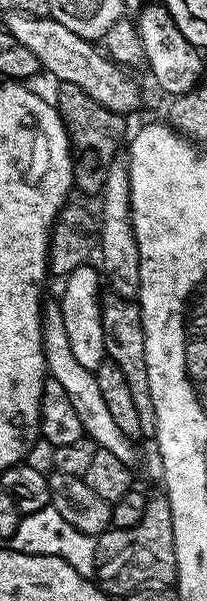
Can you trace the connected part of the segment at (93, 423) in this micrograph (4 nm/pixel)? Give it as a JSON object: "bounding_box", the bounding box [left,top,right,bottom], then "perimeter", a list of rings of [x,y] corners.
{"bounding_box":[42,300,137,467],"perimeter":[[[48,300],[44,304],[42,321],[42,341],[43,352],[46,353],[48,374],[50,378],[60,381],[65,388],[65,393],[72,402],[73,409],[76,410],[77,417],[80,418],[82,429],[86,438],[95,442],[96,446],[103,451],[113,454],[117,460],[125,464],[126,467],[136,466],[137,449],[134,438],[127,435],[118,428],[113,417],[110,416],[109,409],[106,408],[105,401],[102,400],[101,389],[97,386],[94,372],[86,370],[83,365],[78,364],[70,348],[69,337],[65,332],[64,318],[61,316],[61,309],[56,300]]]}

